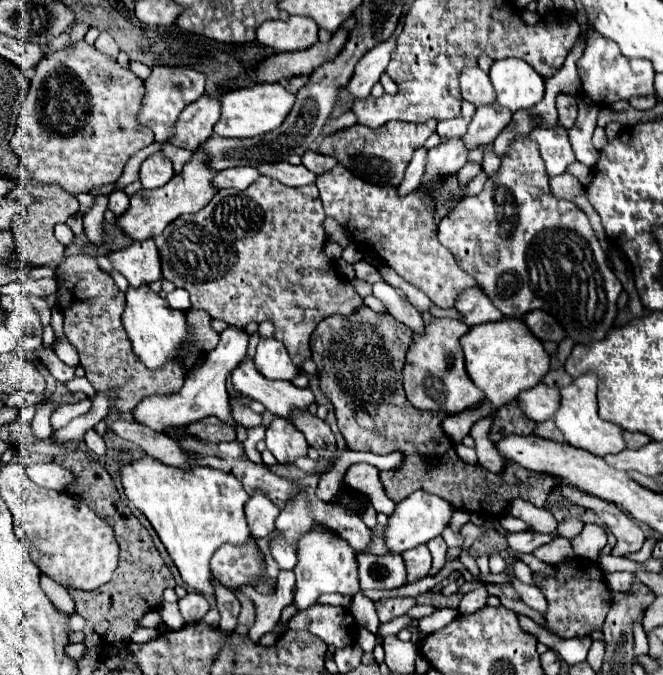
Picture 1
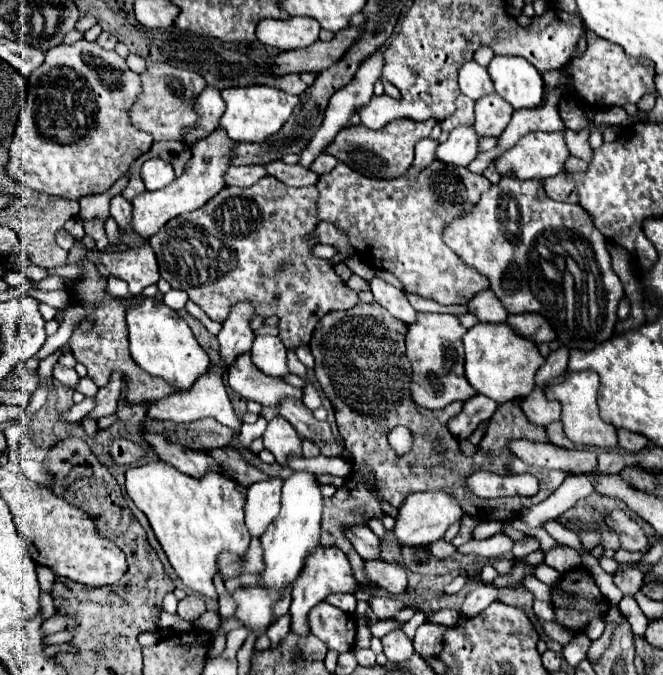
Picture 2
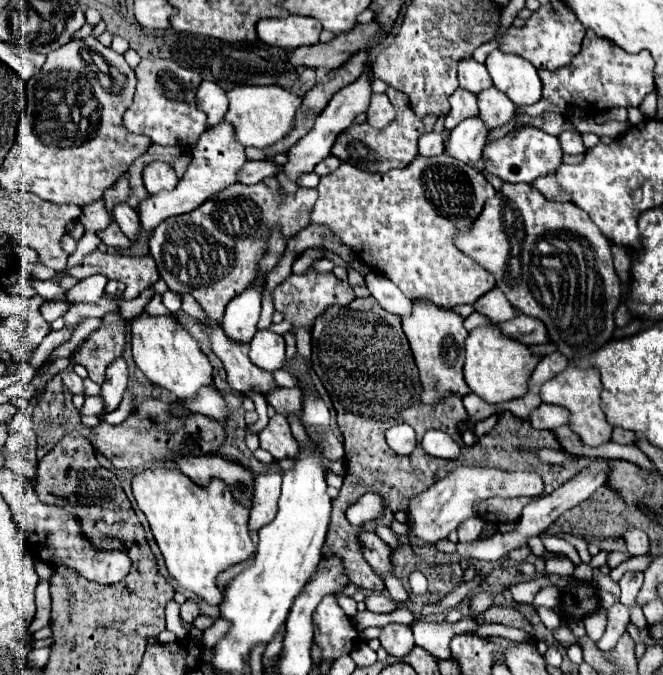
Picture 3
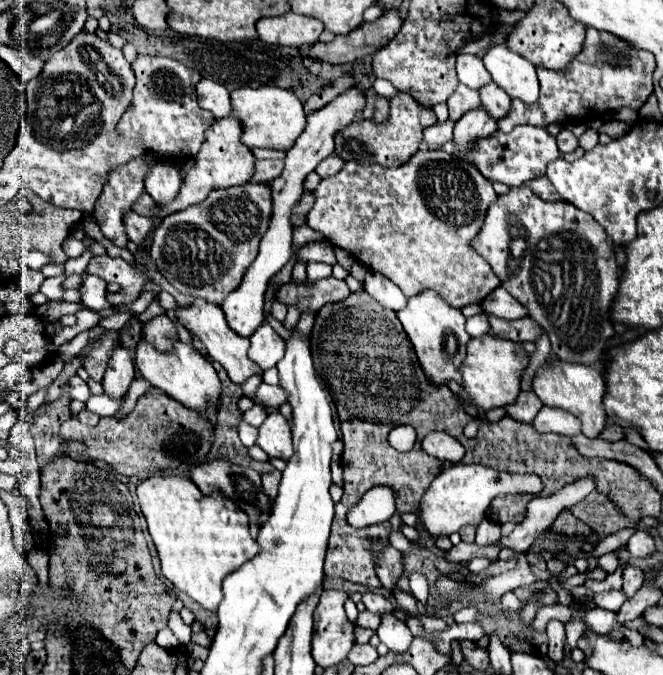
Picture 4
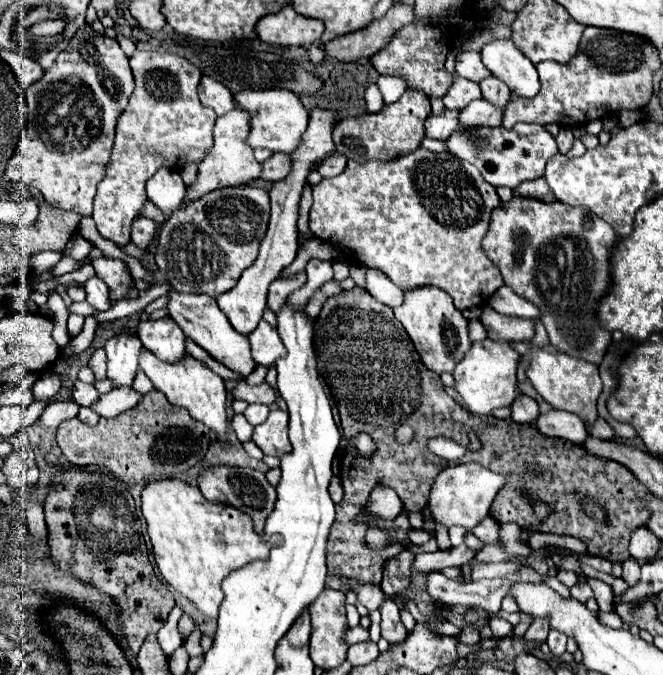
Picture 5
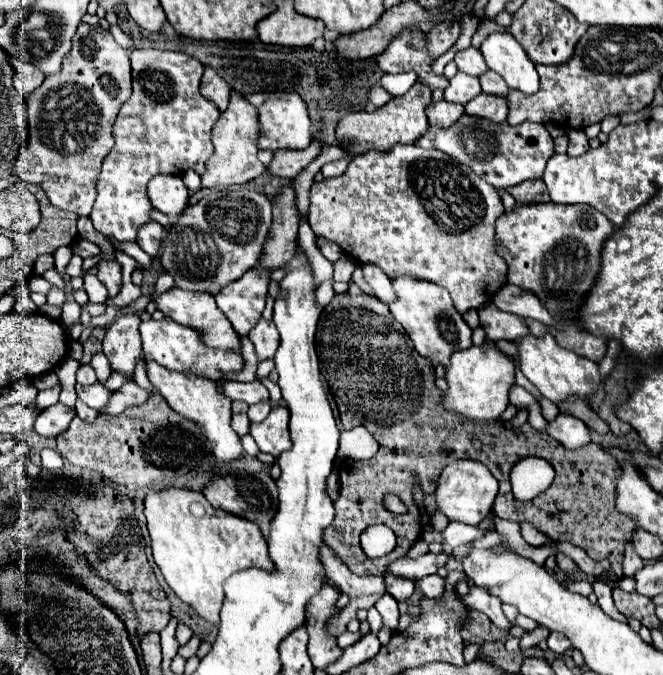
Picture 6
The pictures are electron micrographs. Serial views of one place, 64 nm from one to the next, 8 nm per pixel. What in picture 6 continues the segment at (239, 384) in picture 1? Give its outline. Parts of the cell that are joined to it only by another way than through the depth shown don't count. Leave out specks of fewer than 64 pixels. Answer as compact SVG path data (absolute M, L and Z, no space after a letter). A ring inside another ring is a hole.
M170 288L162 296L158 296L154 302L174 322L178 322L182 326L188 326L188 328L196 328L198 334L202 336L204 344L208 344L212 348L226 350L226 352L242 354L242 350L240 350L242 348L240 336L234 332L232 324L228 322L228 318L224 316L224 312L220 312L220 308L216 306L214 298L210 294L206 294L206 292L188 292L188 290L180 290L180 288Z

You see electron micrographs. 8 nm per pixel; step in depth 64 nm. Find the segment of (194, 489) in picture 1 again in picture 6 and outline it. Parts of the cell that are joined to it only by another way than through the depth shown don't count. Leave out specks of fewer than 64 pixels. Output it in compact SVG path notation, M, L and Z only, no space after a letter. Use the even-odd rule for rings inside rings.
M184 488L148 492L144 498L144 516L152 538L154 562L158 564L164 580L182 602L190 604L214 626L220 624L218 612L224 600L224 580L234 572L252 566L272 568L268 544L260 534L260 528L242 516L210 506L200 492Z

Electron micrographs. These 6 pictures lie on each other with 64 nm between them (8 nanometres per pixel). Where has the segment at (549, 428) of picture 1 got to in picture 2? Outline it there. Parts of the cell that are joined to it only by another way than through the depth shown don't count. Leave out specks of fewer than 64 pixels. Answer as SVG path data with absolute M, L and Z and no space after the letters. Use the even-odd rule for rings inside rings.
M552 422L552 424L548 424L548 426L546 426L546 434L548 434L550 442L554 442L554 444L558 444L558 446L562 446L562 448L584 448L584 446L574 444L572 440L568 440L568 436L564 434L560 422Z

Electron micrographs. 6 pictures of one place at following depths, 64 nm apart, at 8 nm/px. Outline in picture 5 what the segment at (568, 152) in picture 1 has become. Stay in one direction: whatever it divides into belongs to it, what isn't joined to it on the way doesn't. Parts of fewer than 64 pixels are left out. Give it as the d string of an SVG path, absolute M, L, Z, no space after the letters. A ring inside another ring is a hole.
M516 124L512 130L504 128L472 128L464 132L454 132L444 144L450 148L450 152L462 160L468 160L474 164L484 180L488 180L492 186L508 186L516 188L518 184L526 180L534 180L544 176L546 162L558 154L556 140L552 134L538 124Z

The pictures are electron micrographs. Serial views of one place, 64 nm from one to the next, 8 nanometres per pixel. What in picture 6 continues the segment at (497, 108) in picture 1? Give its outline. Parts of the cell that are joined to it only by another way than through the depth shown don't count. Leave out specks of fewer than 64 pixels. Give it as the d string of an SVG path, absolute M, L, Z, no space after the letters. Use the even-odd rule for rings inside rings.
M488 70L484 76L480 76L480 84L482 84L482 92L490 94L490 96L500 96L506 98L508 96L508 84L504 84L504 78L498 76L496 72Z

